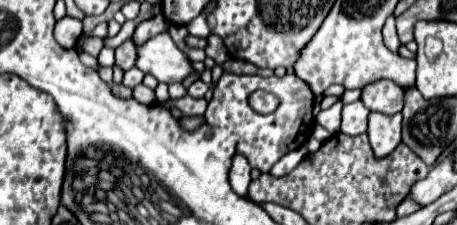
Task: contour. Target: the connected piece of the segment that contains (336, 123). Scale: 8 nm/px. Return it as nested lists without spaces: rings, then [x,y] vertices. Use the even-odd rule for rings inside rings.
[[[336,102],[332,108],[319,112],[317,122],[324,126],[330,134],[336,134],[340,132],[340,112],[342,112],[342,102]]]

